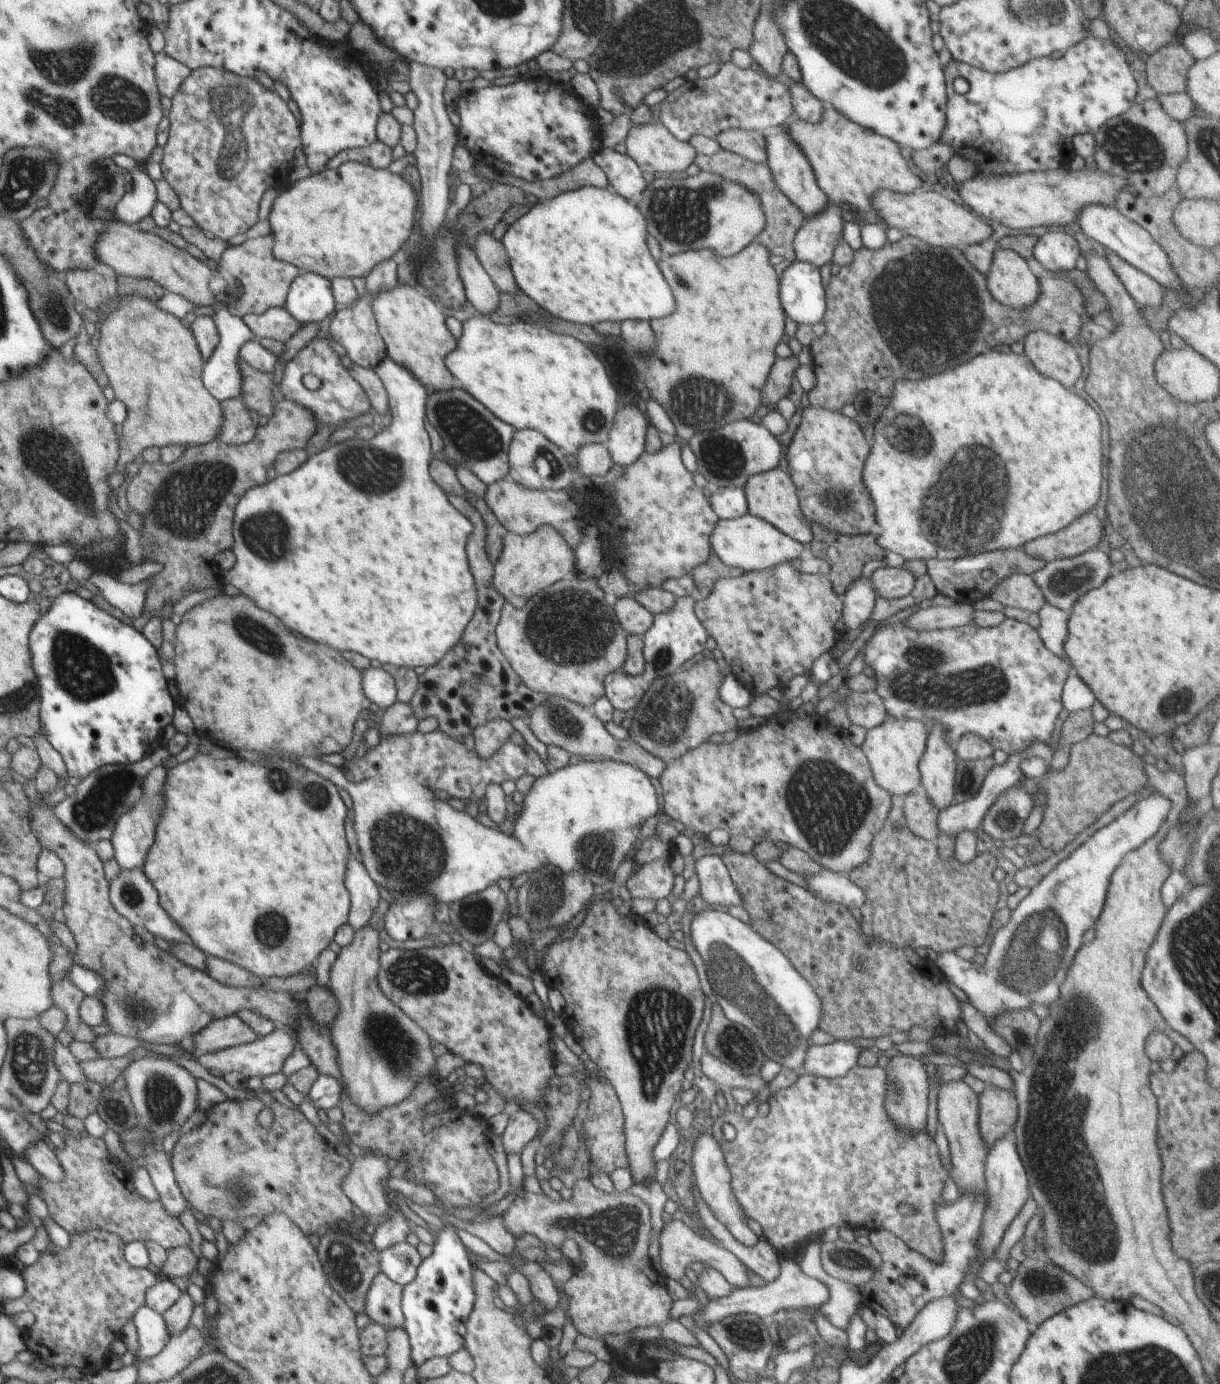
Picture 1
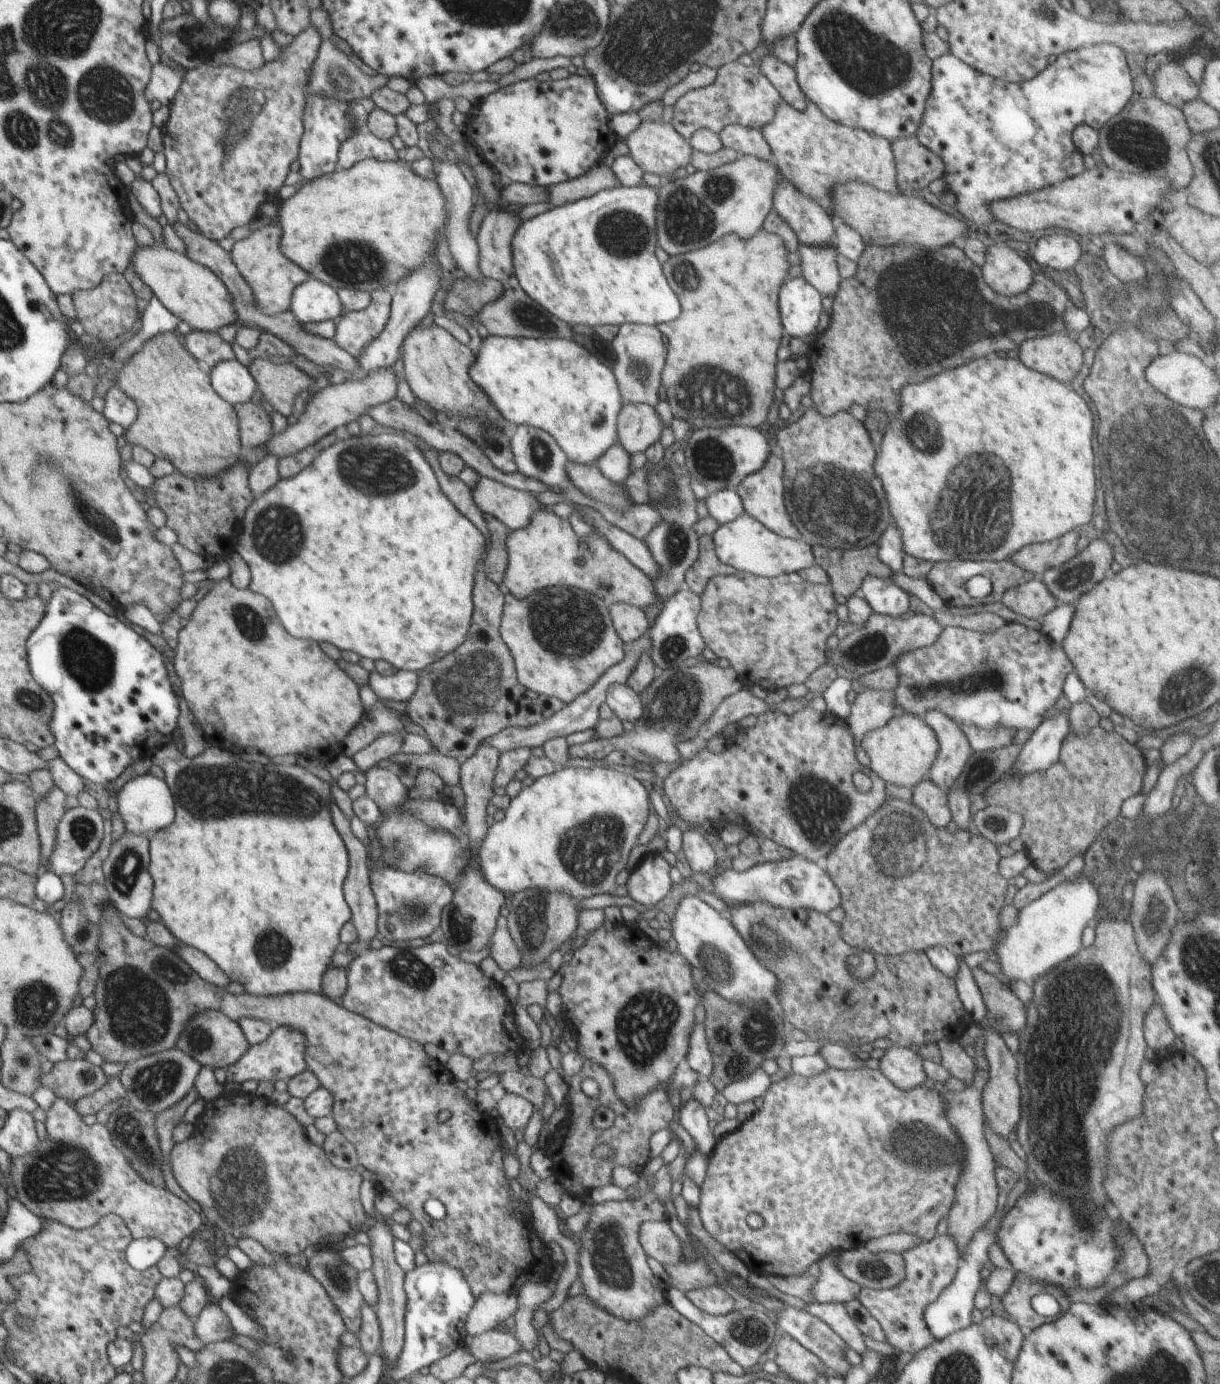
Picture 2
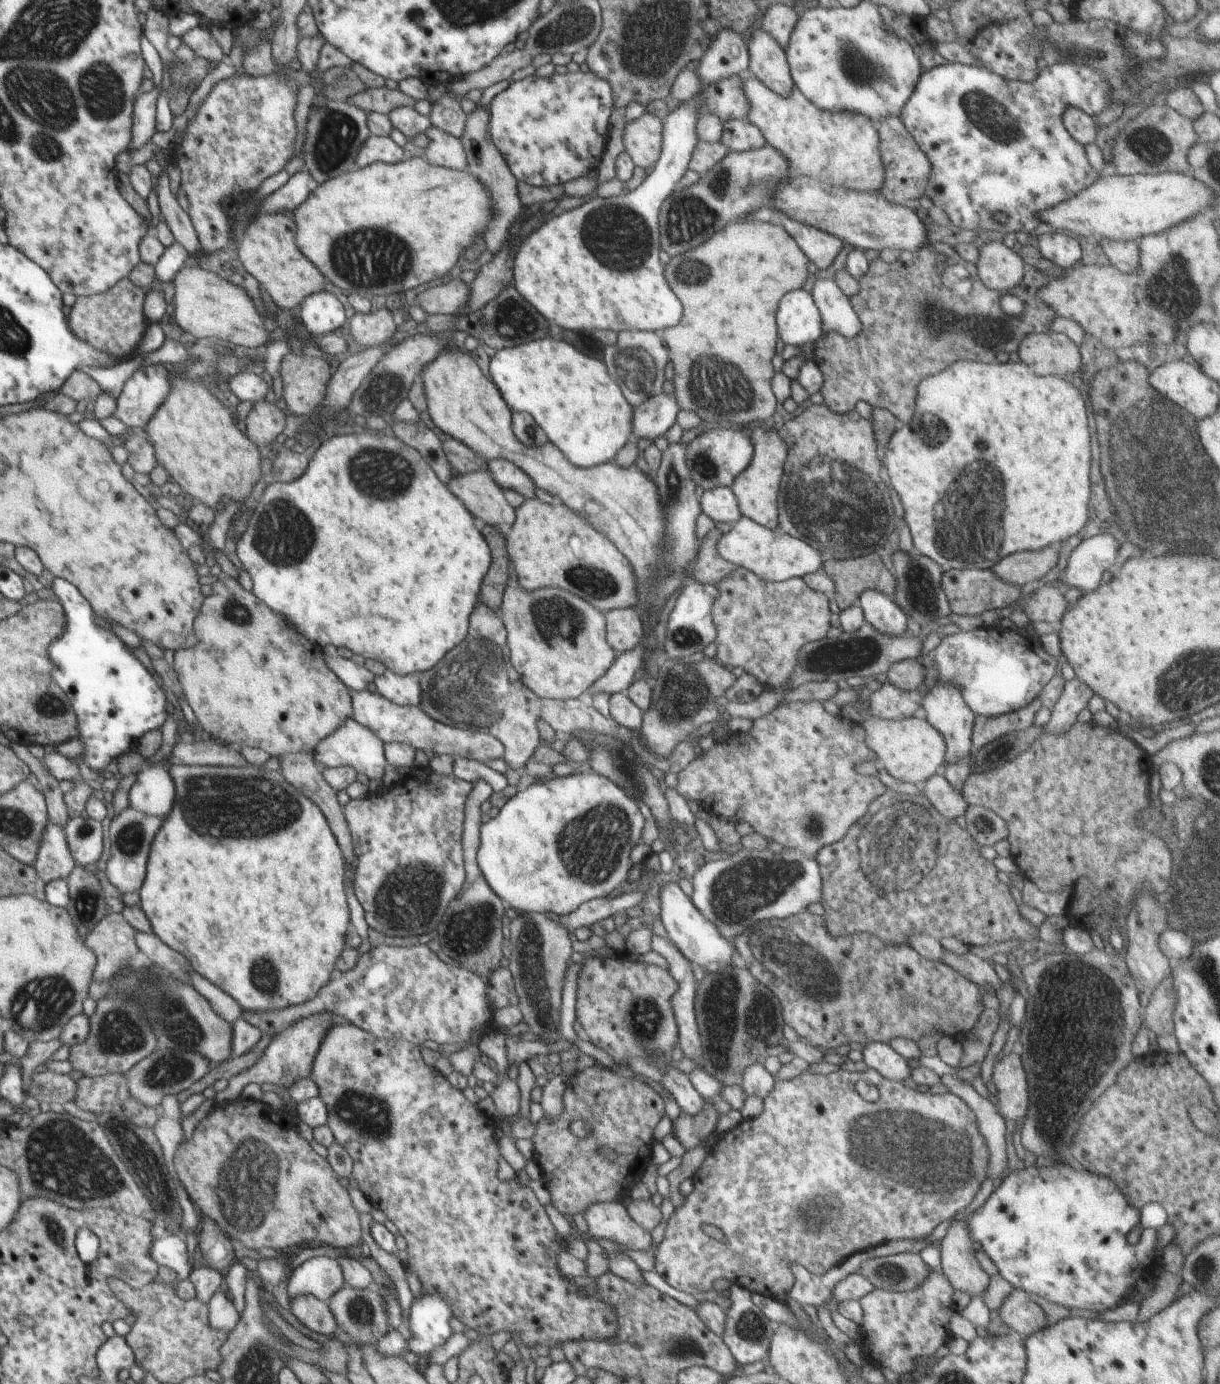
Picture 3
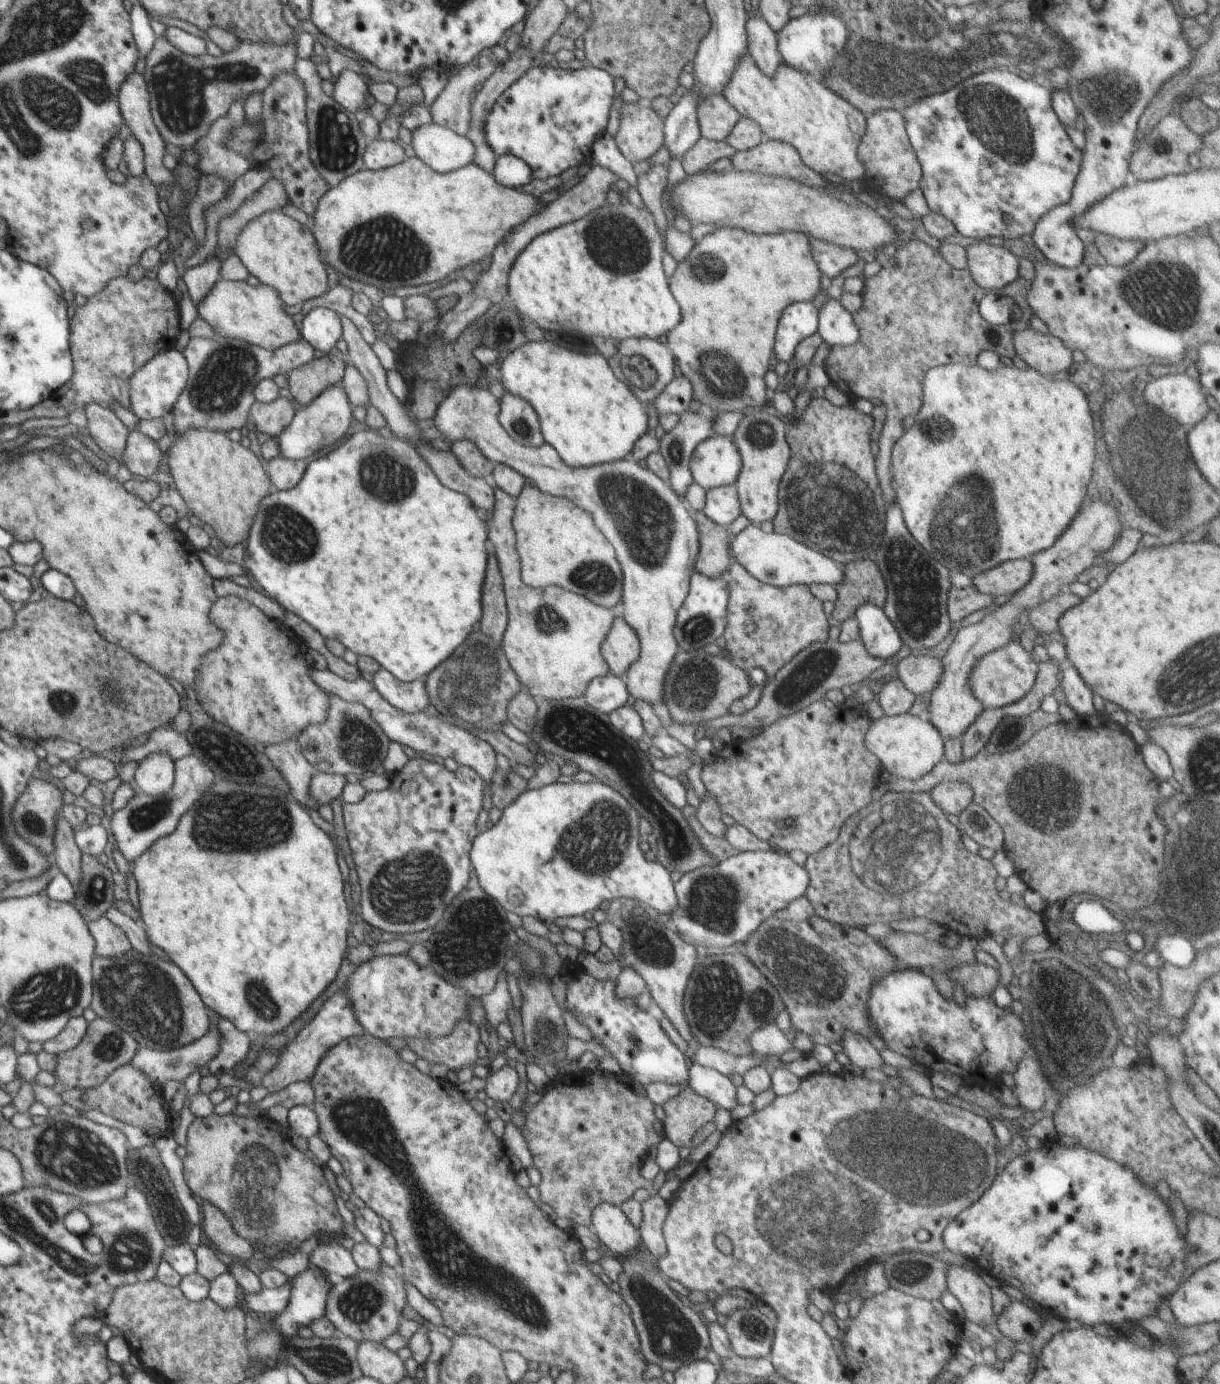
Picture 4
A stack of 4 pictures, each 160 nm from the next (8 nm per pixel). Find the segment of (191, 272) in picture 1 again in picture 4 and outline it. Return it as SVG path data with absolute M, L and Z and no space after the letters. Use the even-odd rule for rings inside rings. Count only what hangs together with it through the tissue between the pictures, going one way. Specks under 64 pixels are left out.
M218 279L211 288L208 296L197 306L199 315L210 324L216 334L222 337L243 340L244 342L275 351L277 348L300 341L303 336L301 330L295 326L292 315L286 313L279 292L270 285L260 283L250 285L246 281L227 281Z

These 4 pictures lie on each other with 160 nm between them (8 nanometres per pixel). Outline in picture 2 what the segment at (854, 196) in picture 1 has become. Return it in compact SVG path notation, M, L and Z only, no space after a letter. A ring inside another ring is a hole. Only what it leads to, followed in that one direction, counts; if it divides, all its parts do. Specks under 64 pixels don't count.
M810 100L803 111L782 101L776 107L773 119L760 131L770 145L772 159L783 179L793 183L803 195L815 199L826 210L831 208L829 194L838 183L866 183L884 192L899 192L895 158L889 140L863 128L830 120Z

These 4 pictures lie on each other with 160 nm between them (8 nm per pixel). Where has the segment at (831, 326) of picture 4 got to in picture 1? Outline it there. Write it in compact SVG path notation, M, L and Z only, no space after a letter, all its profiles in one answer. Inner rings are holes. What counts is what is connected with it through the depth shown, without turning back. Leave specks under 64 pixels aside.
M828 204L819 215L806 219L792 238L796 260L818 268L832 261L835 246L842 239L843 222L835 204Z

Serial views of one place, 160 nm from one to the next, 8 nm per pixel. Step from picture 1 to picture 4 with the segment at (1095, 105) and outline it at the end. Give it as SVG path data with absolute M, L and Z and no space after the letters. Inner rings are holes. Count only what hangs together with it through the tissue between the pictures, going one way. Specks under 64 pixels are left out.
M1013 69L989 70L978 72L978 74L974 74L953 86L950 90L938 95L930 95L928 98L918 100L916 104L904 108L902 116L905 120L905 129L922 171L919 187L931 212L935 212L950 220L956 227L957 232L960 232L962 236L979 238L981 241L999 242L1005 239L1017 239L1024 235L1032 235L1037 222L1049 210L1066 204L1070 200L1075 178L1081 168L1083 152L1071 141L1069 134L1065 131L1063 124L1059 121L1051 105L1051 94L1058 89L1055 86L1056 81L1050 69L1046 69L1043 74L1036 74L1033 80L1025 80L1020 74L1014 72Z

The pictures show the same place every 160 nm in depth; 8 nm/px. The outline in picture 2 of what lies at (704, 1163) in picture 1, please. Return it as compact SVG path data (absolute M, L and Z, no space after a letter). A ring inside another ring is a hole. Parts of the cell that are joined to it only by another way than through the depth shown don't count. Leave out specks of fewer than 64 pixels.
M696 1098L684 1102L678 1111L681 1125L692 1136L696 1150L708 1155L708 1160L715 1150L718 1138L715 1138L708 1127L708 1117L706 1116L706 1107Z

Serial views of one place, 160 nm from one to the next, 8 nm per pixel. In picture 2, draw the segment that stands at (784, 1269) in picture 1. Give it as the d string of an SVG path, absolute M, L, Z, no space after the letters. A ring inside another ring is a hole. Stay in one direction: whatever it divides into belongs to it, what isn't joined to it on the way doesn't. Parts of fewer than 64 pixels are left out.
M828 1250L821 1260L821 1276L814 1285L820 1303L845 1303L858 1299L862 1287L832 1266L836 1252Z

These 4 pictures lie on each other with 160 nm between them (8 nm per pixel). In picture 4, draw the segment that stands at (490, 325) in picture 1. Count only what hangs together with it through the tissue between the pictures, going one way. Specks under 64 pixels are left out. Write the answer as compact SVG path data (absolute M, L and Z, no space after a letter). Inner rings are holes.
M528 341L513 350L501 363L501 384L513 395L525 398L539 416L544 440L552 445L571 467L593 467L630 457L636 441L648 431L646 405L620 381L602 354L584 354L559 346L556 342Z

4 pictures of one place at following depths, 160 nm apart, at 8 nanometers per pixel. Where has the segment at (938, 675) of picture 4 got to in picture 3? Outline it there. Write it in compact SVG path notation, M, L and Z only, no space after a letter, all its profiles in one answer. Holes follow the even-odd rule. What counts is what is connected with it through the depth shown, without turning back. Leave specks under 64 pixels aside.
M920 657L894 663L887 672L888 682L913 694L922 686L925 676L925 666Z

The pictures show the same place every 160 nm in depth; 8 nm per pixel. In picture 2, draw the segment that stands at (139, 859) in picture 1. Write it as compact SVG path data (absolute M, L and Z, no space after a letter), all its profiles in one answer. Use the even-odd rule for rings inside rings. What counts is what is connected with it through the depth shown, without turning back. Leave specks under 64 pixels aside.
M149 773L127 781L117 792L116 800L118 813L124 820L126 831L150 836L157 830L166 828L175 817L175 802L170 787L165 780Z

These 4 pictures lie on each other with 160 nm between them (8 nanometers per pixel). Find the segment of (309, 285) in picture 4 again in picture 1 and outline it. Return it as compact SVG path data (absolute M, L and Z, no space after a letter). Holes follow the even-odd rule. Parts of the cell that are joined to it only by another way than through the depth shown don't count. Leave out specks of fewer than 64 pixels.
M271 235L259 236L247 239L239 245L230 245L221 255L220 268L226 270L242 288L242 292L232 300L232 306L239 317L252 314L252 298L255 315L261 315L274 307L284 307L289 286L300 274L297 266L280 261L274 256L273 243Z

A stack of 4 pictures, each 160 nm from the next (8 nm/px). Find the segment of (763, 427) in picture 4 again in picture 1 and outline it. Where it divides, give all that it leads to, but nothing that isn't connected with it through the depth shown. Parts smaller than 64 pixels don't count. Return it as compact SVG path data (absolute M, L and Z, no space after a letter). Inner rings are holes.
M777 466L771 471L753 474L747 478L744 486L747 498L747 509L750 515L761 518L773 524L779 531L790 536L805 546L813 539L811 522L803 515L797 497L797 490L786 466Z

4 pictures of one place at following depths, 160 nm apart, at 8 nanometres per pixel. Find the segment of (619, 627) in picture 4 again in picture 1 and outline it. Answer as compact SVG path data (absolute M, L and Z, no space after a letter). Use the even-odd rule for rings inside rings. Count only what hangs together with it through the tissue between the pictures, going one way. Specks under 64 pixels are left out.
M631 595L618 598L613 606L621 627L628 635L643 635L653 623L653 613Z

